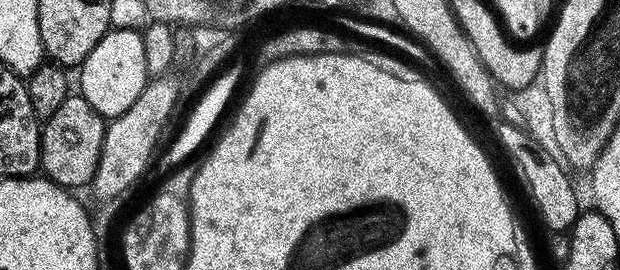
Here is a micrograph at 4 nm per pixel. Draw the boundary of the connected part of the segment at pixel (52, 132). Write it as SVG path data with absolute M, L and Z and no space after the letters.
M69 95L58 111L43 122L40 134L40 169L48 180L76 191L79 185L87 186L96 176L96 168L104 146L105 118L100 116L85 97Z

